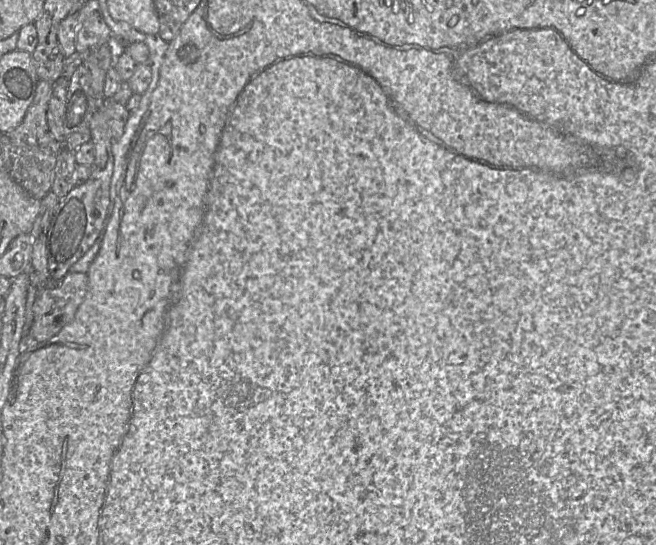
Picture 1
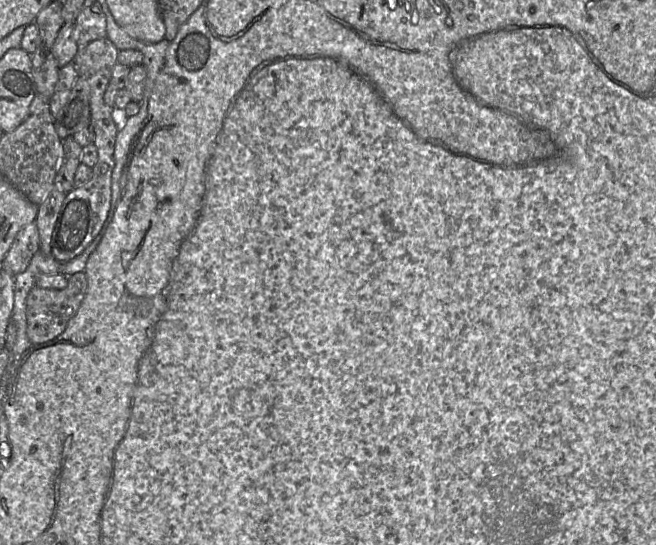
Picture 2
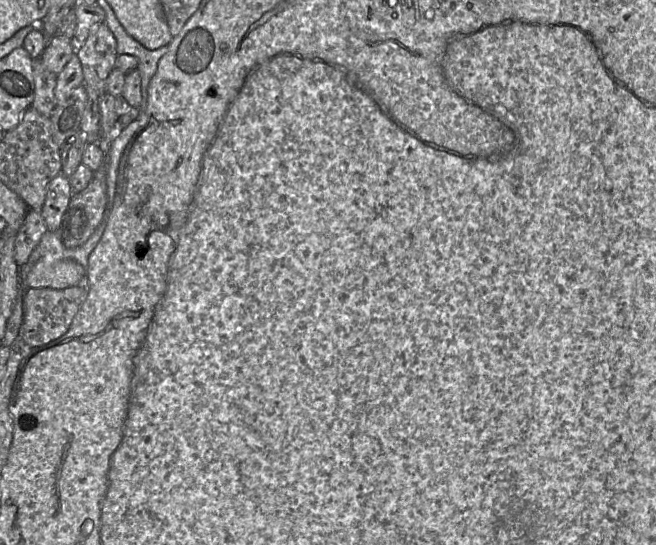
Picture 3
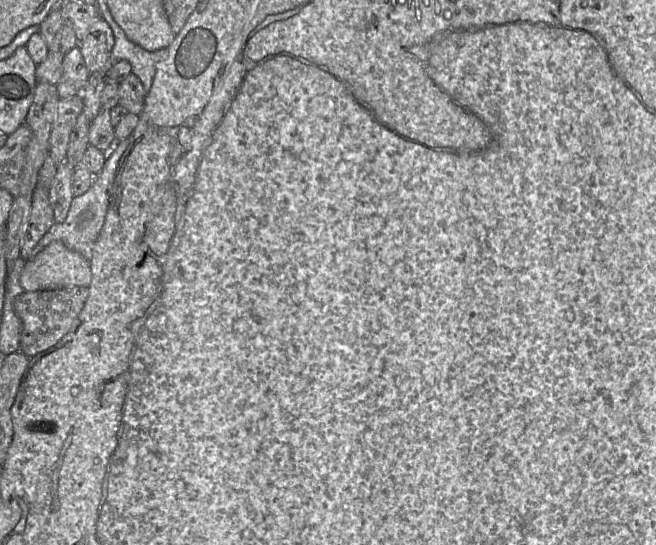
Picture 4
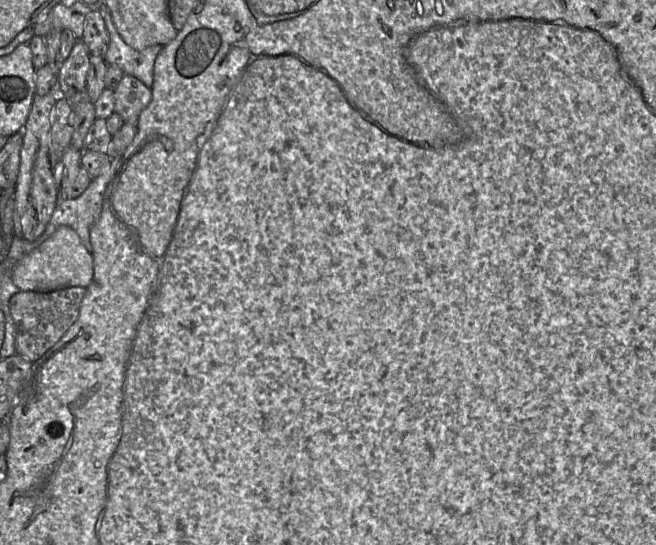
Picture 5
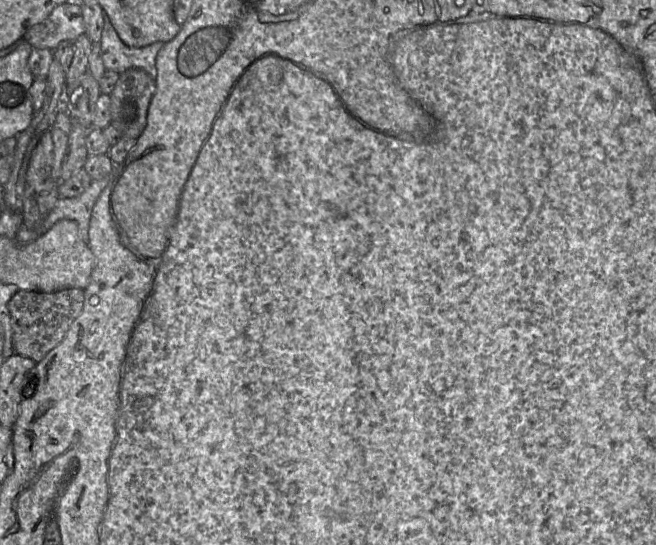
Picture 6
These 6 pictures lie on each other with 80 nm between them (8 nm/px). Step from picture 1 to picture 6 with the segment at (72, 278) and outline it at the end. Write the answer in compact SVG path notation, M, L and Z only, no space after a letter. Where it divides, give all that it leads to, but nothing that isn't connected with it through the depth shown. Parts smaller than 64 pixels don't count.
M72 288L53 293L19 290L8 302L11 317L12 344L15 354L42 361L64 338L71 324L80 315L84 290Z

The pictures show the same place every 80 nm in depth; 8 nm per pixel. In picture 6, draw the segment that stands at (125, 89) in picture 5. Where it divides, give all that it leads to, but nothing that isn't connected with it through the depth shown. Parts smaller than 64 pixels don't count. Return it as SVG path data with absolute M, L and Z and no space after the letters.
M131 68L120 74L109 96L110 124L121 132L121 137L140 137L147 123L148 108L155 90L156 82L142 69Z

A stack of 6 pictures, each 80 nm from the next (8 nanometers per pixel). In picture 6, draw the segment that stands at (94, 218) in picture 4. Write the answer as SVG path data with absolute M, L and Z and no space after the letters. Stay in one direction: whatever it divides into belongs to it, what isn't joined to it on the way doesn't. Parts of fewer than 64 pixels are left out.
M107 176L102 180L92 181L90 186L77 197L59 198L52 211L37 228L28 229L22 225L17 231L15 240L29 243L44 235L60 220L71 220L77 223L82 241L88 244L92 210L109 182L110 176Z

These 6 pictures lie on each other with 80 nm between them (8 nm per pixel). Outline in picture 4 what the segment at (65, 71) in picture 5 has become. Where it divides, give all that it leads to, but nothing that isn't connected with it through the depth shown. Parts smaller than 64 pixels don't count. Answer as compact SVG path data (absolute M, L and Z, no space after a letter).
M76 45L67 52L63 60L63 70L56 85L59 99L67 99L82 94L89 77L80 48Z

